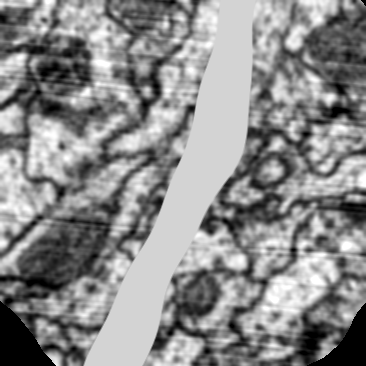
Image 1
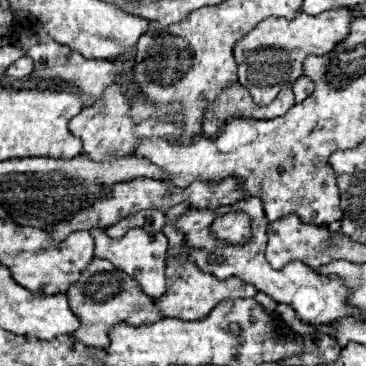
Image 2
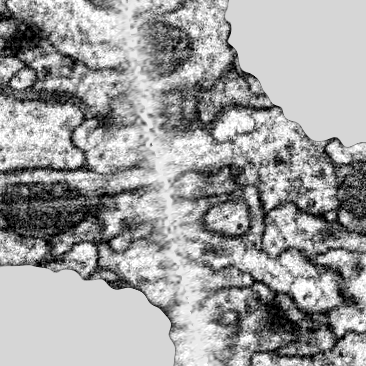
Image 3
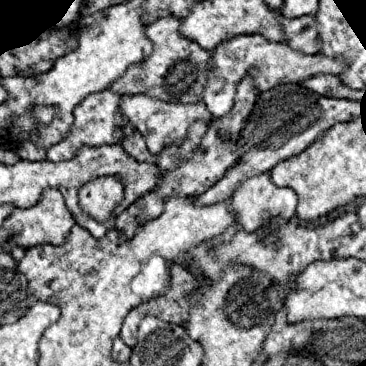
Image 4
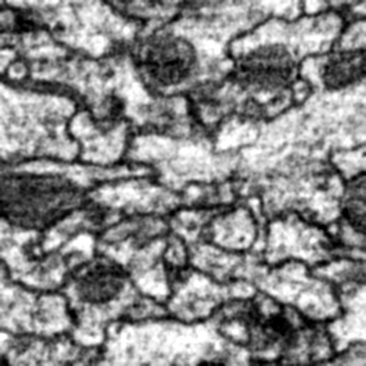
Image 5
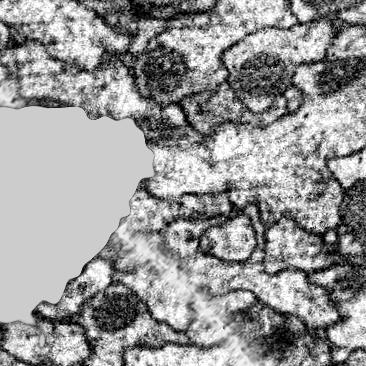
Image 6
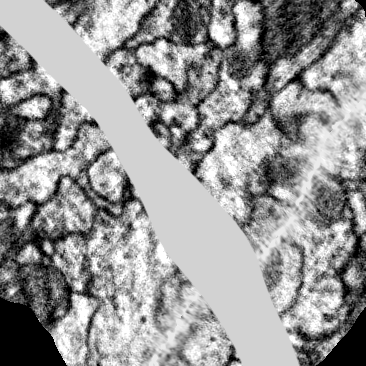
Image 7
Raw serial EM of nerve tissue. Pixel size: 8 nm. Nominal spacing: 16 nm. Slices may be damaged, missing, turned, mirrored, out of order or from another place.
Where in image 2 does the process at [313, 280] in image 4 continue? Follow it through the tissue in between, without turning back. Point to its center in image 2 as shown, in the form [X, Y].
[99, 31]

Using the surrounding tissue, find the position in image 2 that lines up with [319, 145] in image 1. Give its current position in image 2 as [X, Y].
[285, 236]

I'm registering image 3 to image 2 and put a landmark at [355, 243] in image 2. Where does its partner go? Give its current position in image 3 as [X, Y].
[352, 232]

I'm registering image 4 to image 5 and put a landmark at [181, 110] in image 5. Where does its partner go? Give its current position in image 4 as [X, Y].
[209, 268]

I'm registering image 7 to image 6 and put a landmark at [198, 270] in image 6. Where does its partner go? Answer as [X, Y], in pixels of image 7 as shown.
[145, 108]

